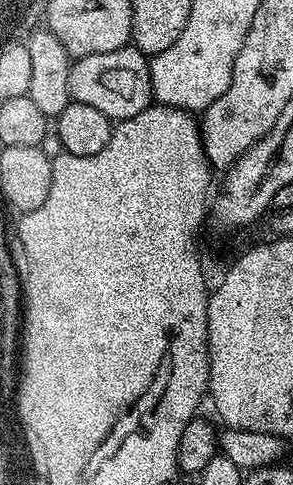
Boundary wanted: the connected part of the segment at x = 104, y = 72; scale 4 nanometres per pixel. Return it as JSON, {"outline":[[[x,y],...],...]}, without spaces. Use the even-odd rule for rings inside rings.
{"outline":[[[127,46],[108,54],[79,56],[70,66],[70,99],[100,110],[111,122],[127,120],[151,107],[150,61],[139,48]]]}

